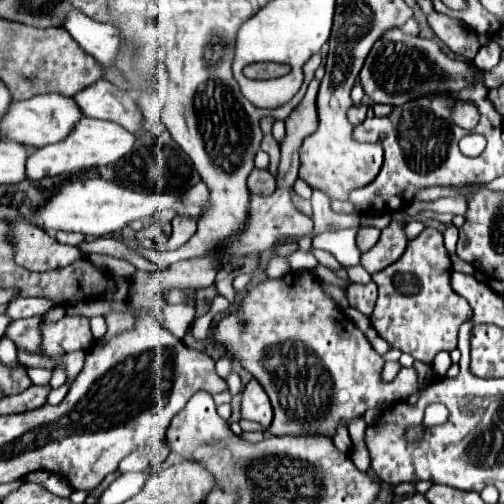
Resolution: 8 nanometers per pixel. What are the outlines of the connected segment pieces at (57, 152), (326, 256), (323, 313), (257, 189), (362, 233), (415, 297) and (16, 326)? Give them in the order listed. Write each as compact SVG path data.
M82 117L78 121L76 129L72 131L72 135L68 135L68 139L46 145L42 149L36 149L26 161L26 173L28 173L28 179L84 173L84 171L90 171L90 169L96 169L102 165L116 163L132 149L132 145L134 145L134 135L130 131L126 131L124 127L120 127L118 123Z
M312 249L312 253L314 253L314 257L320 261L320 265L324 265L324 267L328 267L328 269L332 269L334 273L336 271L340 271L342 267L340 267L340 263L336 263L336 259L328 253L328 251L320 251L320 249Z
M308 271L288 273L280 279L266 279L258 283L242 299L240 311L236 315L222 319L216 325L214 337L218 339L218 343L228 347L230 353L238 357L240 363L246 367L246 371L250 371L266 389L274 409L274 421L266 431L276 437L284 435L334 437L342 421L348 427L348 423L354 417L362 417L366 409L390 407L402 395L412 395L418 393L420 389L418 375L414 369L402 369L398 373L400 377L394 383L386 383L380 377L382 357L372 349L364 333L360 333L354 327L354 323L350 323L340 313L340 309L336 309L334 301L330 301L330 297L320 289L320 281Z
M254 169L248 177L248 189L254 195L272 195L276 191L276 179L268 169Z
M362 227L358 231L358 235L356 235L356 245L364 253L364 251L368 251L368 249L372 249L376 245L378 237L380 237L378 229L374 229L374 227Z
M426 227L408 243L404 255L396 263L372 275L372 281L378 285L378 301L370 317L372 327L392 347L428 365L434 361L436 353L456 349L458 327L472 317L470 305L450 287L450 269L452 263L442 233Z
M26 317L26 319L10 321L4 337L8 337L18 351L38 353L44 357L40 325L42 325L42 317Z

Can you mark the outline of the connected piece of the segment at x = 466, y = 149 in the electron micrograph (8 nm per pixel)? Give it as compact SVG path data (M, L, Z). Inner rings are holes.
M468 135L460 141L460 151L467 157L477 157L486 147L486 139L480 135Z

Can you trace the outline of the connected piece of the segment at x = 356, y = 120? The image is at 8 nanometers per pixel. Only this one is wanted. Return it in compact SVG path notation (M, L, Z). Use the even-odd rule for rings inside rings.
M364 102L360 106L354 105L350 107L347 111L348 120L350 123L354 126L361 124L366 119L366 114L369 107L370 104Z

